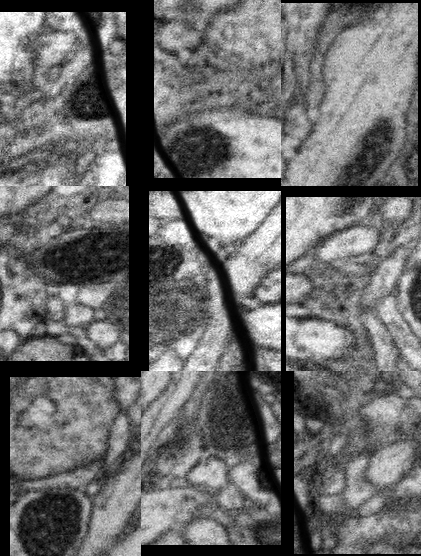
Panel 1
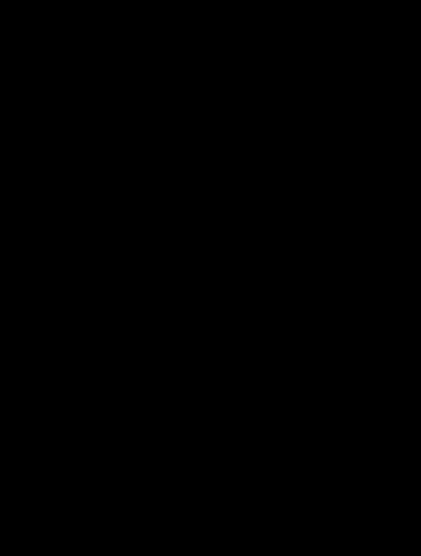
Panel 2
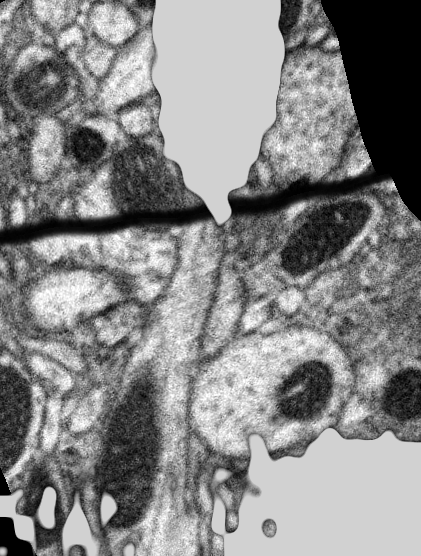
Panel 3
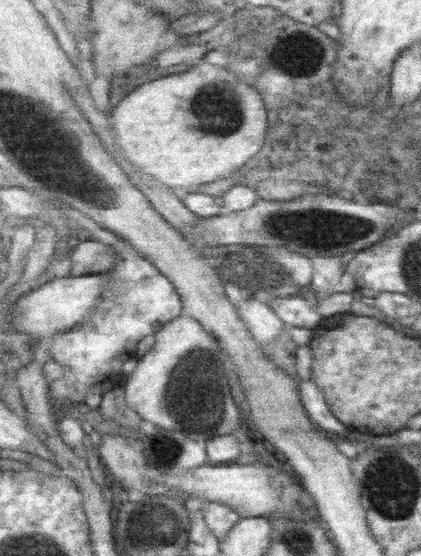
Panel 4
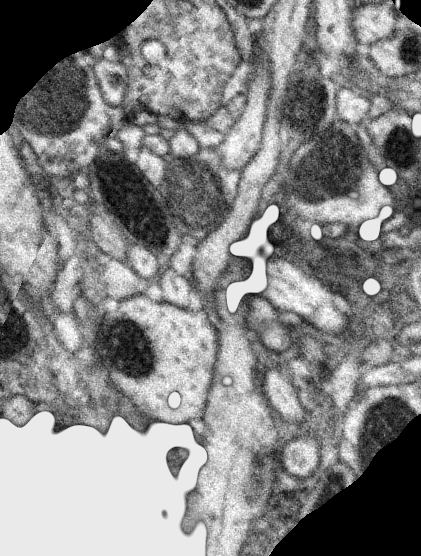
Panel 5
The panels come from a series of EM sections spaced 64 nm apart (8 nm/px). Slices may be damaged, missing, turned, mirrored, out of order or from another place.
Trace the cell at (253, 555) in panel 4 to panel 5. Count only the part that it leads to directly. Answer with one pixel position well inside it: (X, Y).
(370, 21)

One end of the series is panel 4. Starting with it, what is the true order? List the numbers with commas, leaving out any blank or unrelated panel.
4, 3, 1, 5

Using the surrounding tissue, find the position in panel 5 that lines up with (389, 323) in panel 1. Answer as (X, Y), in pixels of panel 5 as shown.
(372, 374)

